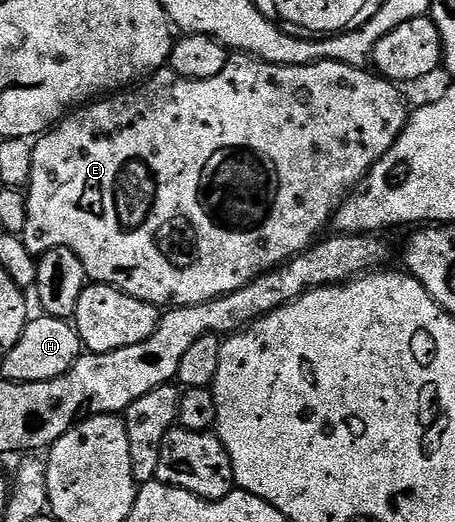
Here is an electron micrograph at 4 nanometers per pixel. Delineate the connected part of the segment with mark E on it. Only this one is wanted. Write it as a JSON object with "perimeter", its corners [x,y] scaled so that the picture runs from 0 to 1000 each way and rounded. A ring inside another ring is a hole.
{"perimeter":[[[516,103],[501,113],[495,134],[468,149],[418,153],[360,126],[286,172],[262,172],[233,188],[167,205],[75,270],[68,349],[55,360],[59,416],[46,435],[55,471],[79,494],[110,475],[160,479],[187,510],[193,538],[246,544],[286,567],[367,590],[479,575],[484,567],[552,542],[580,521],[611,515],[703,458],[701,443],[725,425],[727,414],[732,421],[774,362],[859,285],[895,239],[899,207],[886,201],[886,184],[868,170],[875,167],[822,136],[798,136],[807,134],[738,115],[705,115],[690,123],[596,123],[549,103]]]}

